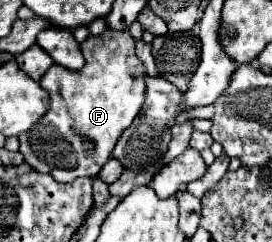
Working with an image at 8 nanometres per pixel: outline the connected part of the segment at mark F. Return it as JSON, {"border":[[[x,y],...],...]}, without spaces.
{"border":[[[107,29],[103,35],[89,35],[81,43],[81,51],[85,57],[85,67],[81,71],[51,65],[51,69],[43,75],[41,87],[49,93],[49,111],[29,129],[29,133],[19,135],[19,153],[25,157],[25,163],[39,173],[49,173],[59,183],[69,183],[79,177],[93,177],[101,171],[101,167],[109,161],[117,139],[121,137],[121,131],[125,131],[125,127],[129,127],[141,111],[145,95],[145,67],[135,55],[135,39],[129,31]]]}

